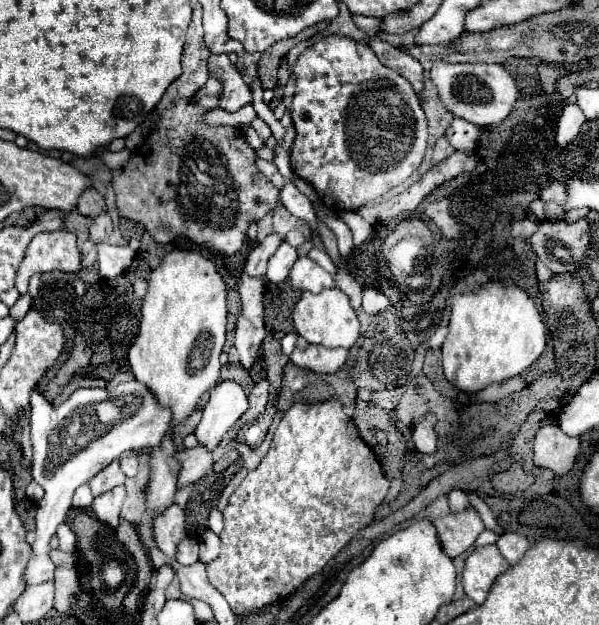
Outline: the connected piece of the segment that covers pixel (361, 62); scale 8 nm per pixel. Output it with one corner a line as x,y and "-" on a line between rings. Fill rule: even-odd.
334,33
324,37
296,59
290,117
298,133
290,151
292,169
300,179
308,181
316,189
322,203
332,211
356,211
380,199
418,169
426,151
428,121
410,81
380,63
370,45
348,35
-
372,83
376,85
376,97
358,97
368,93

